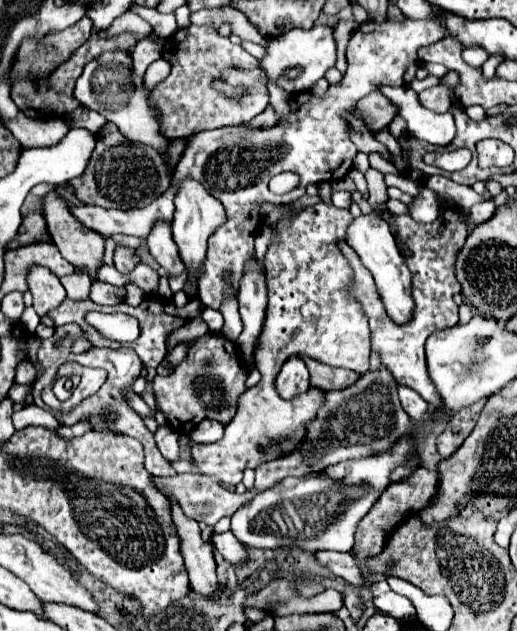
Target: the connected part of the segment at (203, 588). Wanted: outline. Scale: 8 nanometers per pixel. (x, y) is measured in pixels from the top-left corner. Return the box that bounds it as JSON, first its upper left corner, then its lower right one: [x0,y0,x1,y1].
[168,498,218,594]

